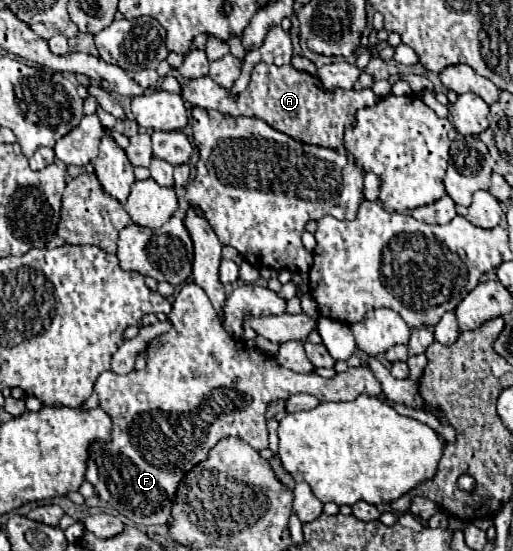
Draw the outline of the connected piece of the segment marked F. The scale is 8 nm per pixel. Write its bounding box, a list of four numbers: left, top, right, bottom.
[81,284,381,526]

